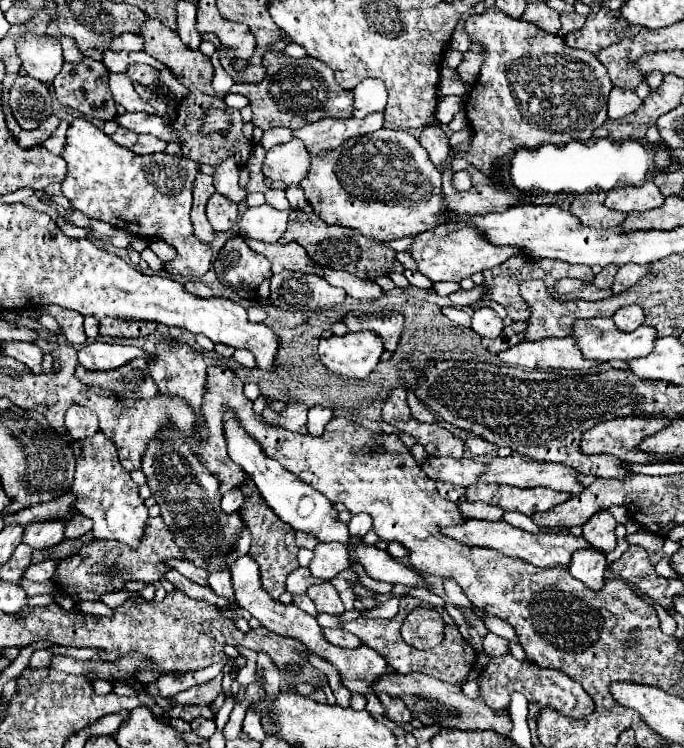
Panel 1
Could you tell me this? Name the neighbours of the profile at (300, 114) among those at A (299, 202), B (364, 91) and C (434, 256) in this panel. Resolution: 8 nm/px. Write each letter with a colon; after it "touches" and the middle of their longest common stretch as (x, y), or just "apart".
A: apart
B: touches (353, 103)
C: apart

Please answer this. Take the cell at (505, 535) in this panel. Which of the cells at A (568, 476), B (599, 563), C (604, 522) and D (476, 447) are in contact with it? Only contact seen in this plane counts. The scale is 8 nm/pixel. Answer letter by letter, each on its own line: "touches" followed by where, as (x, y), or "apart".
A: apart
B: touches (573, 553)
C: touches (586, 539)
D: apart

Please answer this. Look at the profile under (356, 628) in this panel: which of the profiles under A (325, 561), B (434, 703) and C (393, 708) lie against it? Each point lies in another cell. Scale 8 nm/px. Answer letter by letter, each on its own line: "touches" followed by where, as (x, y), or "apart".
A: apart
B: touches (424, 673)
C: apart

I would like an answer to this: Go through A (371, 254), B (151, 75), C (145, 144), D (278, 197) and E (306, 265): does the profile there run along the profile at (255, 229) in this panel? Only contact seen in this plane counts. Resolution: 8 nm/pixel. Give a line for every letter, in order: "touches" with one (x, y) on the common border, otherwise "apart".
A: touches (286, 227)
B: apart
C: apart
D: touches (276, 208)
E: touches (261, 241)

